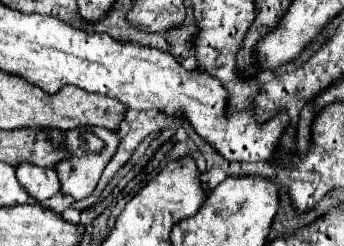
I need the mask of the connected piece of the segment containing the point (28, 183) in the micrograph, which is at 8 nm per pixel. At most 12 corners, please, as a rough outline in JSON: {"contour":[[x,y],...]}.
{"contour":[[23,163],[17,181],[35,201],[59,191],[55,169]]}

